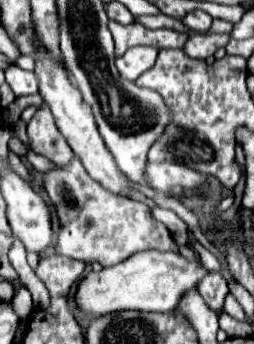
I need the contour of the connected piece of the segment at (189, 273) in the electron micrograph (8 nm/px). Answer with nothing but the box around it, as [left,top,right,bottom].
[76,250,210,316]

